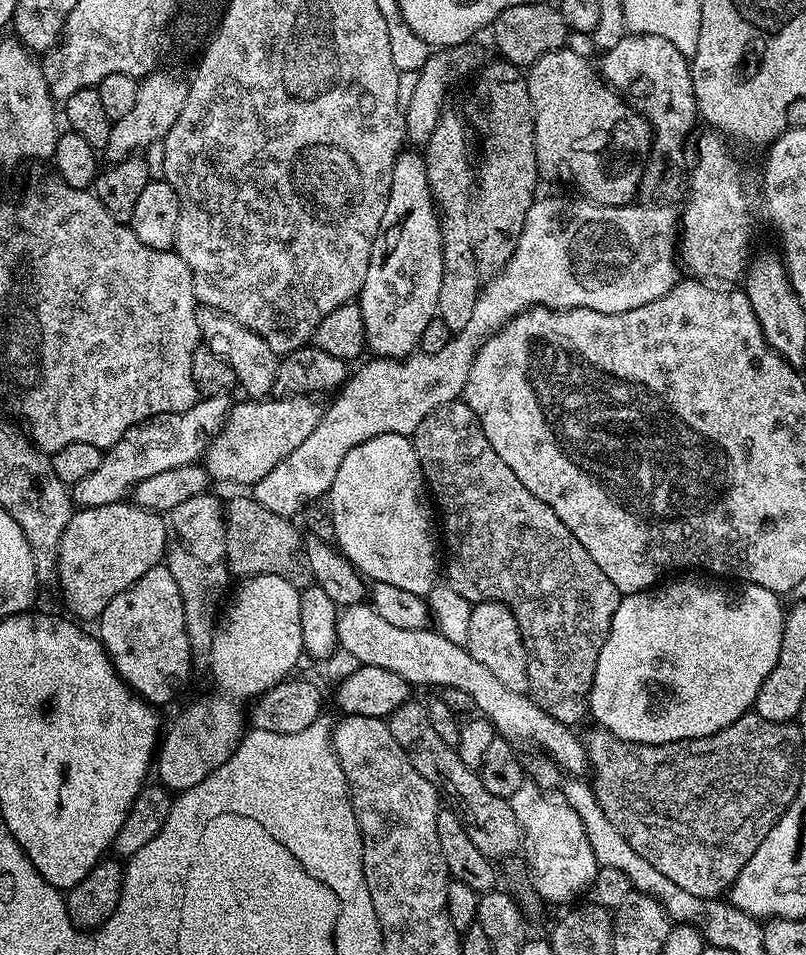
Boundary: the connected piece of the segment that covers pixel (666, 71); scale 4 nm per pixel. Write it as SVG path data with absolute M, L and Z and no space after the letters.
M626 34L621 38L613 49L603 53L604 61L598 64L598 71L604 77L606 83L615 88L637 112L647 118L652 125L652 151L649 155L647 165L644 170L644 177L640 180L639 195L648 202L676 202L681 199L685 189L684 173L684 143L693 135L692 127L698 124L698 109L694 98L694 86L692 85L692 65L689 57L684 56L674 42L666 42L658 34Z

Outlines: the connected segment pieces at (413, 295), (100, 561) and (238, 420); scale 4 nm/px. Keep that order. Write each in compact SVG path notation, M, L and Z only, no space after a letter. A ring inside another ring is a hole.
M405 150L394 162L386 214L378 226L374 246L370 250L370 266L366 266L366 282L362 282L358 305L365 326L365 345L373 357L403 360L419 349L422 332L430 320L438 316L438 290L442 288L442 230L440 213L427 184L426 166L419 151Z
M134 502L73 511L70 522L66 522L66 530L62 530L56 559L58 589L64 595L65 606L73 612L69 613L81 621L99 621L102 610L106 610L122 590L134 586L146 570L165 559L168 536L170 540L165 517Z
M284 394L279 397L281 400L272 400L273 398L248 398L245 404L236 403L231 407L228 418L219 432L208 442L208 447L202 457L202 463L208 470L208 475L213 481L225 480L228 484L245 484L251 486L257 484L286 454L294 454L298 446L302 446L302 441L314 431L314 426L322 418L325 410L323 403L319 404L319 399L313 398L308 394Z

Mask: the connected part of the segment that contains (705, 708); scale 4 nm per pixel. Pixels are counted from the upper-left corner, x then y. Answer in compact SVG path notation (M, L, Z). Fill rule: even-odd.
M700 574L677 576L677 580L669 579L664 582L669 584L661 583L655 591L621 595L610 634L598 654L588 710L599 727L627 744L669 744L706 738L730 726L755 705L762 682L778 662L786 608L780 605L777 593L743 582L707 584Z

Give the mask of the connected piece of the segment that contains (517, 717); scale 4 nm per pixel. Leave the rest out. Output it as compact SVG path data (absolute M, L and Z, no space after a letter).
M371 603L347 605L337 618L337 638L339 647L354 654L357 665L385 667L393 671L411 686L433 684L437 690L457 688L470 694L473 709L479 710L495 726L499 735L510 741L516 736L525 736L536 744L541 744L549 760L559 764L565 773L580 778L589 771L588 754L584 750L584 740L576 737L569 725L558 722L546 714L523 692L511 692L469 654L467 647L450 642L438 630L431 627L418 630L402 630L402 626L390 626L380 612L372 609Z

